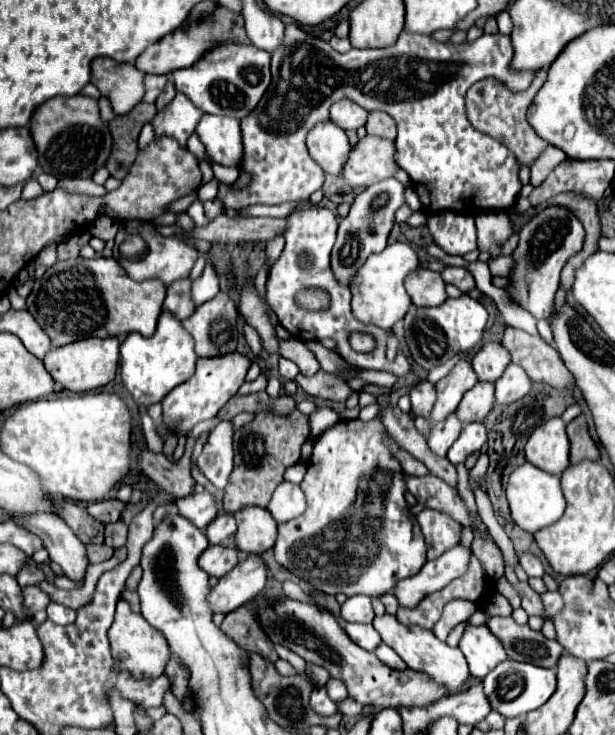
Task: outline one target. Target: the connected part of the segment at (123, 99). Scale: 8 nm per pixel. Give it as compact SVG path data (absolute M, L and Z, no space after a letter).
M106 57L92 61L90 79L104 97L110 99L116 115L128 113L134 105L144 99L144 73L140 73L132 63L116 63Z

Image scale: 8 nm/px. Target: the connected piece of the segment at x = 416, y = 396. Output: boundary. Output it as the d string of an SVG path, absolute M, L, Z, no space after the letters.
M422 381L416 387L412 387L410 391L410 401L412 401L412 411L416 415L428 417L430 409L436 401L436 393L434 393L434 385L430 381Z

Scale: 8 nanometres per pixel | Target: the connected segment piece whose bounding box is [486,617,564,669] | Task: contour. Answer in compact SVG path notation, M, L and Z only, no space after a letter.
M492 617L486 625L504 645L504 651L512 661L526 661L538 667L554 669L564 653L564 647L558 641L546 639L528 625L518 625L512 617Z

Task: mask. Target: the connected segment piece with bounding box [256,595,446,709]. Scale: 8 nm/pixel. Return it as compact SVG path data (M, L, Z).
M282 595L278 599L270 599L264 607L256 607L256 621L274 645L288 647L290 651L298 653L304 661L316 663L324 667L334 679L344 681L350 697L360 705L374 705L378 709L406 705L414 707L428 705L446 695L446 691L438 687L434 681L430 681L430 677L426 677L424 673L412 669L396 671L382 665L374 653L364 651L346 635L346 631L340 627L332 613L312 603L302 603Z

